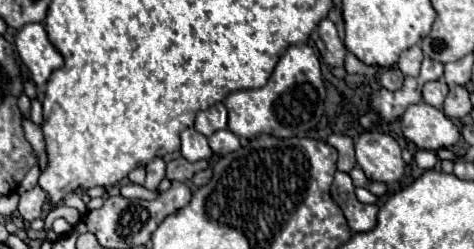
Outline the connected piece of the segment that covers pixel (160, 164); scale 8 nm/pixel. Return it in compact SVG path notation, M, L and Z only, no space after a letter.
M155 158L153 162L149 162L145 166L147 170L147 178L145 178L145 188L155 190L159 186L159 182L165 178L165 162L163 158Z

